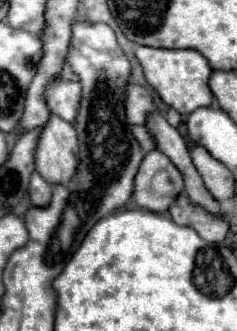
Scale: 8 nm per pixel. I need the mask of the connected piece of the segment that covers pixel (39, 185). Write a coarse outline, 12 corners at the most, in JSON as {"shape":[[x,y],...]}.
{"shape":[[35,171],[29,195],[33,205],[47,205],[51,185]]}

